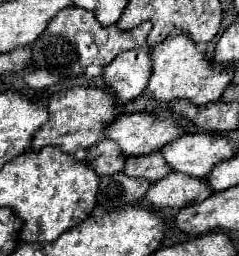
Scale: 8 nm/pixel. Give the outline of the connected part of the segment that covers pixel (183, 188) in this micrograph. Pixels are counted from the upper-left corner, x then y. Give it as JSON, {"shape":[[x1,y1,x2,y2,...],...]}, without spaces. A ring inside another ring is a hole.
{"shape":[[171,171,159,181,153,181,145,193,145,201,155,209,181,209,199,203,211,195,203,179,191,179]]}

